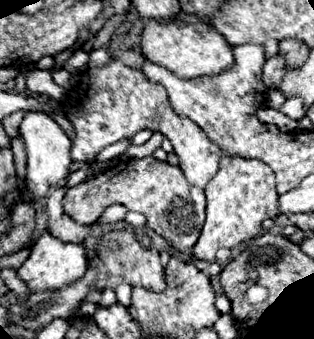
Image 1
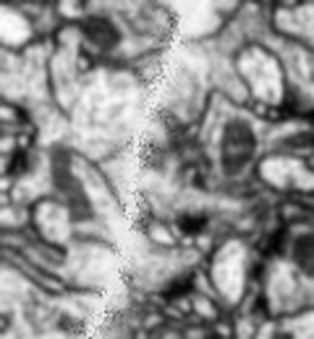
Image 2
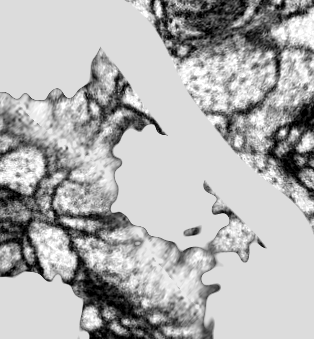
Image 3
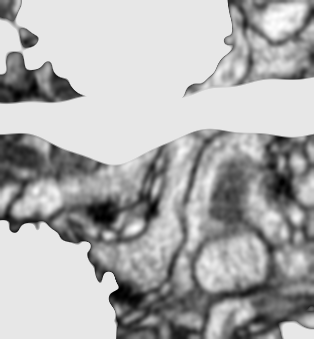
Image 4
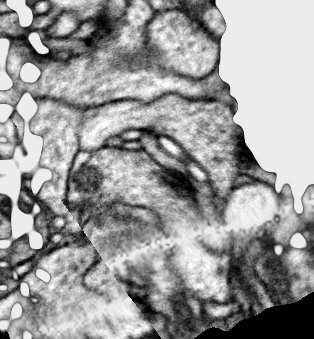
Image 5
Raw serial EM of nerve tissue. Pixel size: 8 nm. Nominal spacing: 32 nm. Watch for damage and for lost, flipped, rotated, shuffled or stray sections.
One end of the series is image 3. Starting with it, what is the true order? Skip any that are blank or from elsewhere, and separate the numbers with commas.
3, 1, 5, 4, 2

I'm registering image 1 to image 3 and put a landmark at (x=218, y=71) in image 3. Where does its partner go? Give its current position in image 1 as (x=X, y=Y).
(x=236, y=215)

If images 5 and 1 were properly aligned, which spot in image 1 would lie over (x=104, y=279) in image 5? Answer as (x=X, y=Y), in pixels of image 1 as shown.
(x=146, y=273)

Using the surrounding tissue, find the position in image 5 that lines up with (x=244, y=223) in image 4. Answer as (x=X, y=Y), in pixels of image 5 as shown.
(x=148, y=37)

